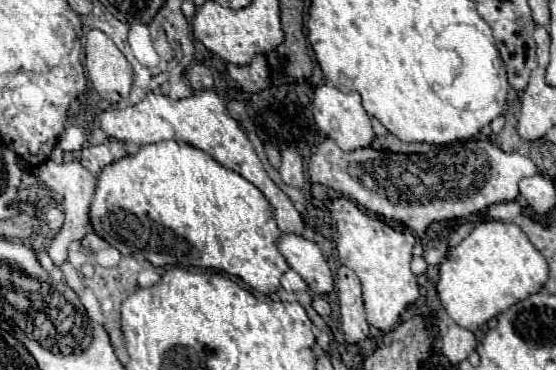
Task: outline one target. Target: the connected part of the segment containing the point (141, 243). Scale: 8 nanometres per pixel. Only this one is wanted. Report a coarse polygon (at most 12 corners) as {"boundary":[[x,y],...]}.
{"boundary":[[164,140],[108,164],[94,232],[152,266],[290,268],[264,194]]}

